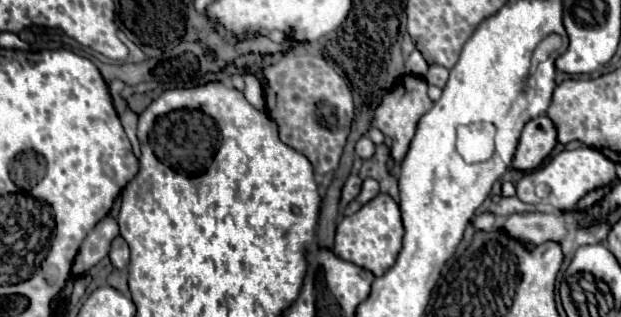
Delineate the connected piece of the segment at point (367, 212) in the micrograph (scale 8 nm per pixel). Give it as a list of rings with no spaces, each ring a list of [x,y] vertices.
[[[379,193],[357,213],[343,217],[343,221],[337,225],[333,251],[337,257],[351,261],[371,271],[375,277],[379,277],[395,263],[397,253],[401,251],[401,241],[403,241],[403,221],[399,205],[389,195]]]

